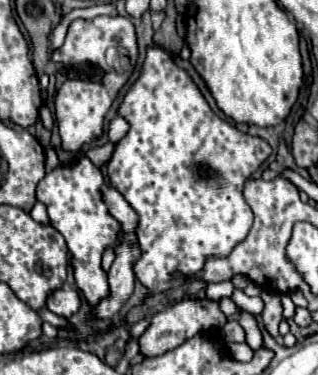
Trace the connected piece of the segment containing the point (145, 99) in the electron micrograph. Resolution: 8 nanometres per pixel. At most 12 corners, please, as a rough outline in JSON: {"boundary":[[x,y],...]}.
{"boundary":[[157,45],[107,165],[149,291],[247,237],[271,147]]}

